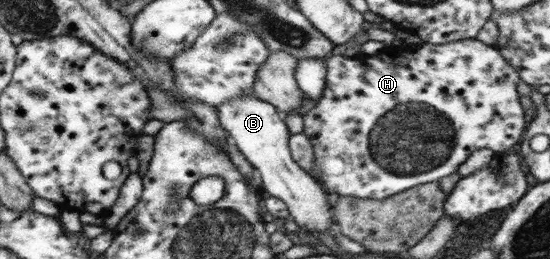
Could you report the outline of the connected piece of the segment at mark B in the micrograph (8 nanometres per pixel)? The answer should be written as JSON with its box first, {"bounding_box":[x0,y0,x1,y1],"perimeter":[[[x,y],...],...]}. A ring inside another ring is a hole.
{"bounding_box":[217,96,335,234],"perimeter":[[[256,96],[227,100],[219,104],[217,110],[219,125],[226,130],[227,136],[235,141],[235,146],[256,170],[260,188],[283,200],[290,218],[299,227],[309,230],[310,233],[329,234],[329,228],[335,221],[334,217],[331,217],[329,195],[319,186],[317,180],[293,161],[288,147],[291,134],[280,112]]]}

